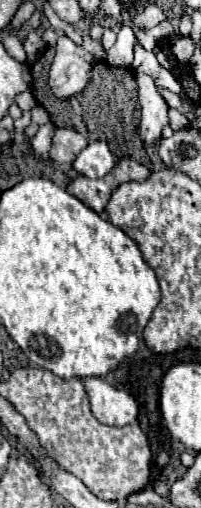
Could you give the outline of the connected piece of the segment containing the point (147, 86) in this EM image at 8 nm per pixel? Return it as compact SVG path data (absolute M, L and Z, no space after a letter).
M136 73L138 83L138 101L142 107L140 117L140 137L146 143L156 143L160 139L160 131L168 125L168 105L156 89L156 83L146 73Z

